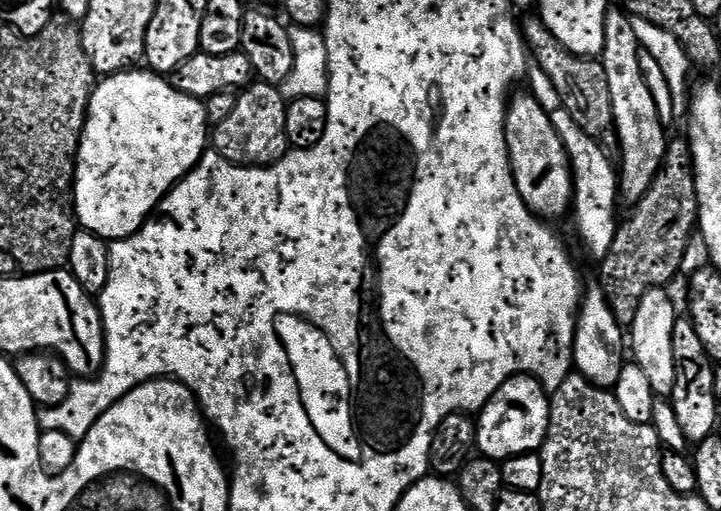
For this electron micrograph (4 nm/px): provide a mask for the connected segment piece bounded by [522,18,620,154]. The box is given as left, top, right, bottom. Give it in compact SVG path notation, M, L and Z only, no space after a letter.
M539 18L523 21L522 35L530 45L535 59L536 56L540 59L539 67L547 72L548 77L555 82L561 105L572 113L574 122L578 122L582 131L591 140L596 141L605 152L615 153L620 147L620 139L616 133L614 102L610 102L610 81L606 79L603 63L596 58L575 56L572 52L566 51L558 42L558 38Z

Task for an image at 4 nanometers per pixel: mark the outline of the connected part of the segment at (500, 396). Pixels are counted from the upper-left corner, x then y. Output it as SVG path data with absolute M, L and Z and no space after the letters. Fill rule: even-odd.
M512 376L502 382L502 386L498 386L495 394L478 412L476 446L479 455L503 462L518 454L539 453L548 436L551 409L549 393L544 391L543 384L533 376Z

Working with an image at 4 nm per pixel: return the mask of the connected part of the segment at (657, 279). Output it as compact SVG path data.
M673 139L668 145L662 166L646 194L635 205L632 217L621 223L616 230L612 243L612 251L608 253L604 264L605 280L602 281L604 292L612 304L614 316L621 326L630 326L634 322L634 314L638 310L640 300L652 288L664 288L675 277L679 277L682 258L685 257L688 240L698 228L700 203L696 201L696 181L690 163L690 144L687 139Z

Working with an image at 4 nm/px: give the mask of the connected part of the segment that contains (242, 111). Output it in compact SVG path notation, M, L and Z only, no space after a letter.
M253 82L237 95L236 105L229 117L215 125L210 144L215 151L234 164L267 166L276 163L289 151L286 134L288 101L277 85Z

